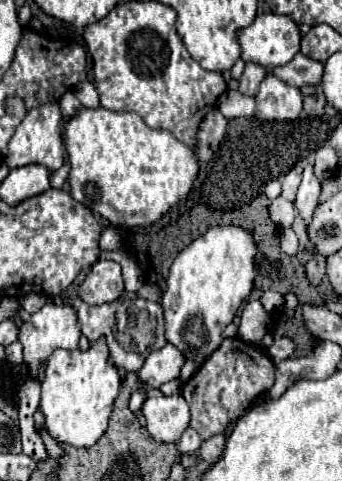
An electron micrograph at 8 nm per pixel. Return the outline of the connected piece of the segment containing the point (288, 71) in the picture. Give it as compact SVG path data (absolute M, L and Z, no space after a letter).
M296 53L296 57L282 65L266 71L268 75L278 77L280 81L292 85L292 87L304 87L304 85L318 85L320 77L324 73L324 65L320 61L312 61L310 57L304 57L302 53Z

